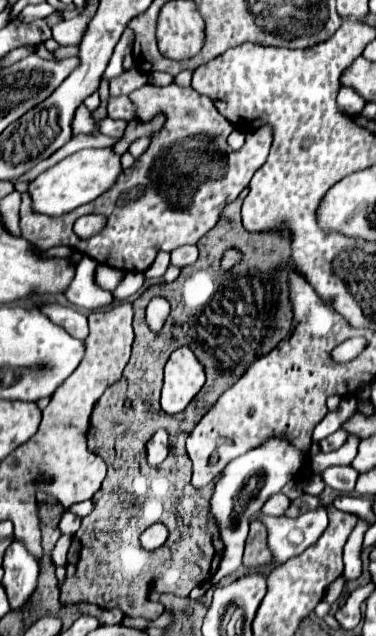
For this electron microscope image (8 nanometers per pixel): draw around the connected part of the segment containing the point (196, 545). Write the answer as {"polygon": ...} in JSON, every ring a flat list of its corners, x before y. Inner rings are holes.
{"polygon":[[248,190,228,204,218,226,198,242,198,264,184,268,176,282,154,284,138,300,134,300,136,340,132,346,130,364,126,366,120,382,110,386,96,402,90,416,88,450,106,460,108,476,98,494,92,498,94,512,82,518,82,526,74,536,78,542,78,560,68,560,66,582,60,590,60,600,64,602,92,602,108,610,120,608,126,616,144,616,156,620,164,612,164,606,150,602,150,584,154,584,158,592,188,596,192,588,208,582,218,570,222,546,216,526,208,518,208,506,200,510,200,490,192,488,190,484,192,462,182,449,184,446,170,442,172,451,166,460,152,467,144,462,144,444,158,428,168,428,170,440,184,440,202,414,220,398,220,394,248,370,250,362,276,348,292,328,286,272,294,268,294,264,290,260,288,232,252,234,244,230,240,206,246,194],[228,246,240,248,244,252,244,262,232,270,220,270,220,254],[194,270,206,274,208,286,204,286,204,292,200,292,196,286,190,286,190,292,186,290,190,278,194,278],[152,296,166,296,172,304,162,334,150,332,144,322,144,310],[180,346,190,346,194,350,208,374,208,380,202,388,202,398,196,398,178,414,166,414,158,402,162,368,168,354],[148,510,152,510,152,514,148,514],[160,510,178,510,178,522,170,522,178,526,168,526,168,540,158,550,146,552,140,548,138,536,144,532,144,528,148,528,148,524,158,522,156,514,160,514],[188,510,192,510,192,514,188,514],[168,566,172,566,172,584]]}

